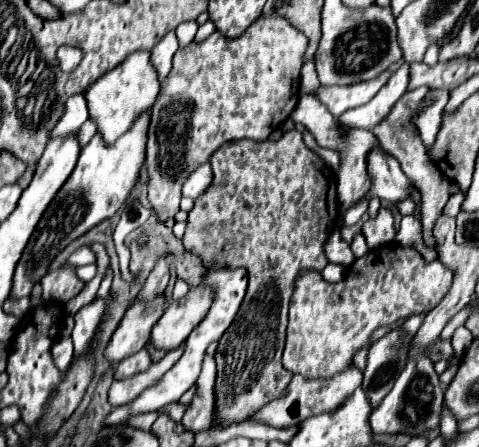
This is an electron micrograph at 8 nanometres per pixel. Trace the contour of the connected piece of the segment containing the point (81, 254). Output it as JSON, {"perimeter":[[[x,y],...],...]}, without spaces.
{"perimeter":[[[80,246],[66,260],[66,264],[72,264],[72,266],[84,266],[84,264],[92,264],[92,262],[94,262],[94,252],[88,246]]]}

